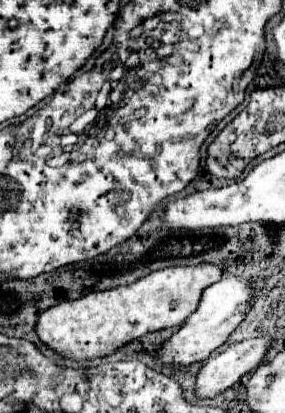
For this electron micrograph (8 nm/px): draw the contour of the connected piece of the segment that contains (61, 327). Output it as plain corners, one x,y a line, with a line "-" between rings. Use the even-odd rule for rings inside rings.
219,263
165,267
123,287
89,293
75,301
61,301
41,313
35,329
49,349
69,359
103,357
149,331
181,325
197,309
203,289
219,281
221,275
223,267

